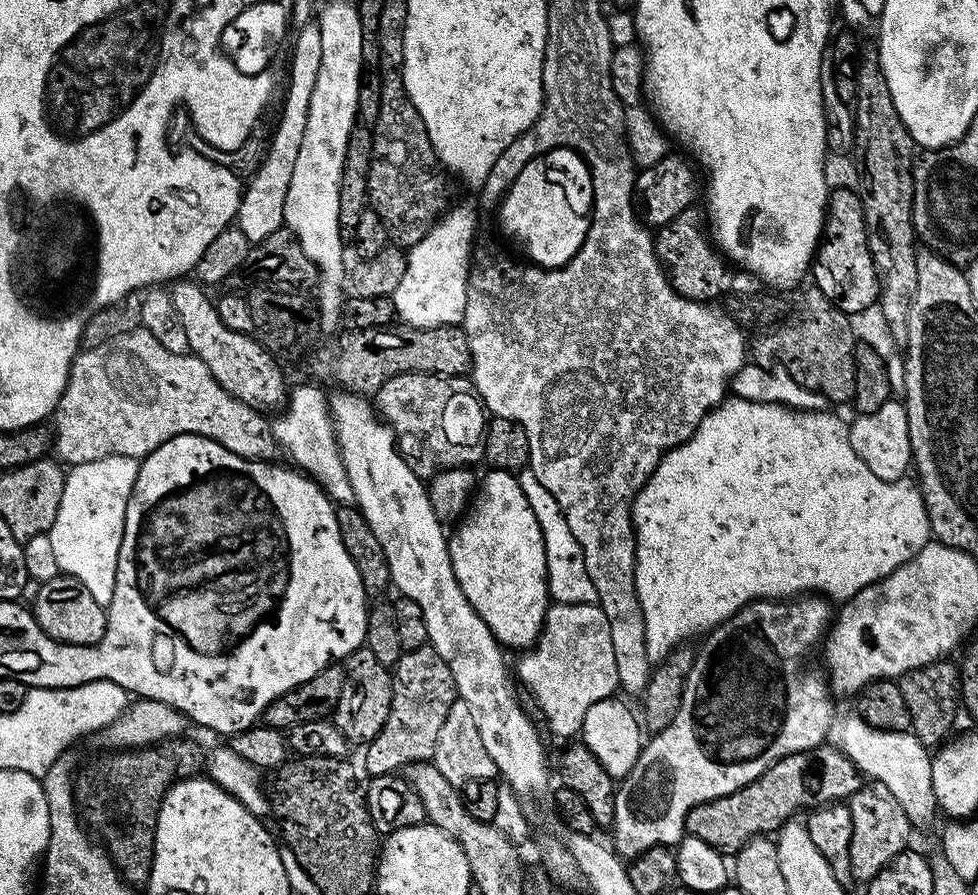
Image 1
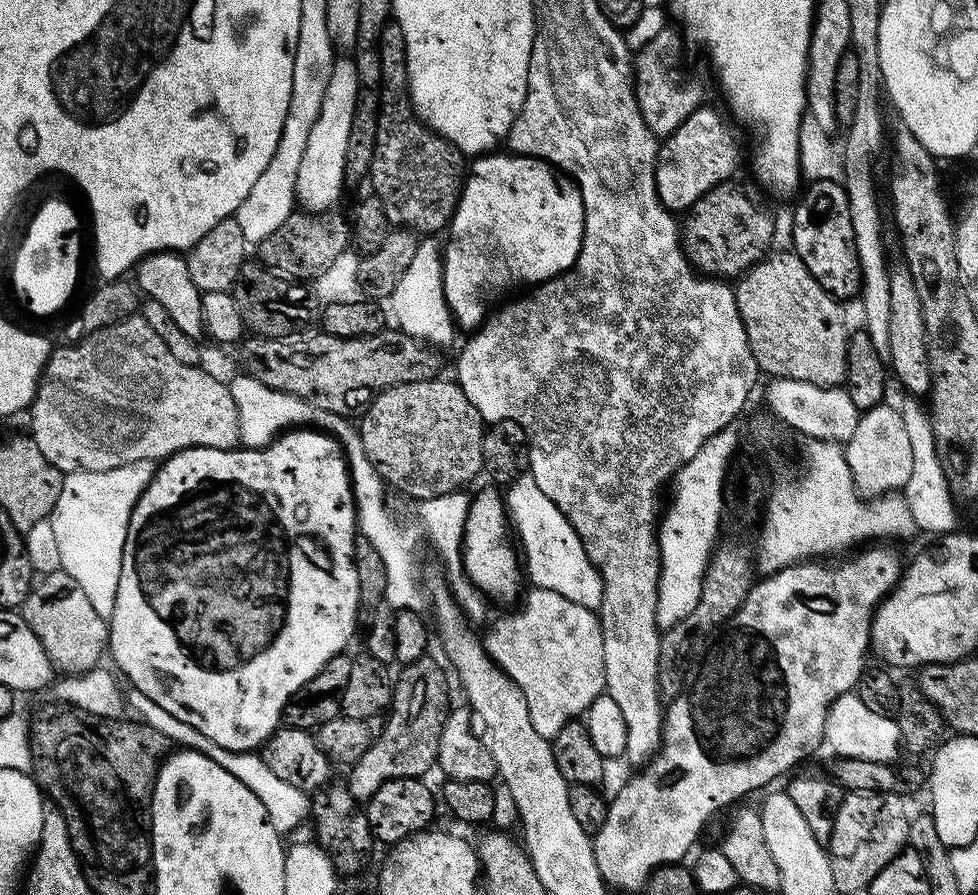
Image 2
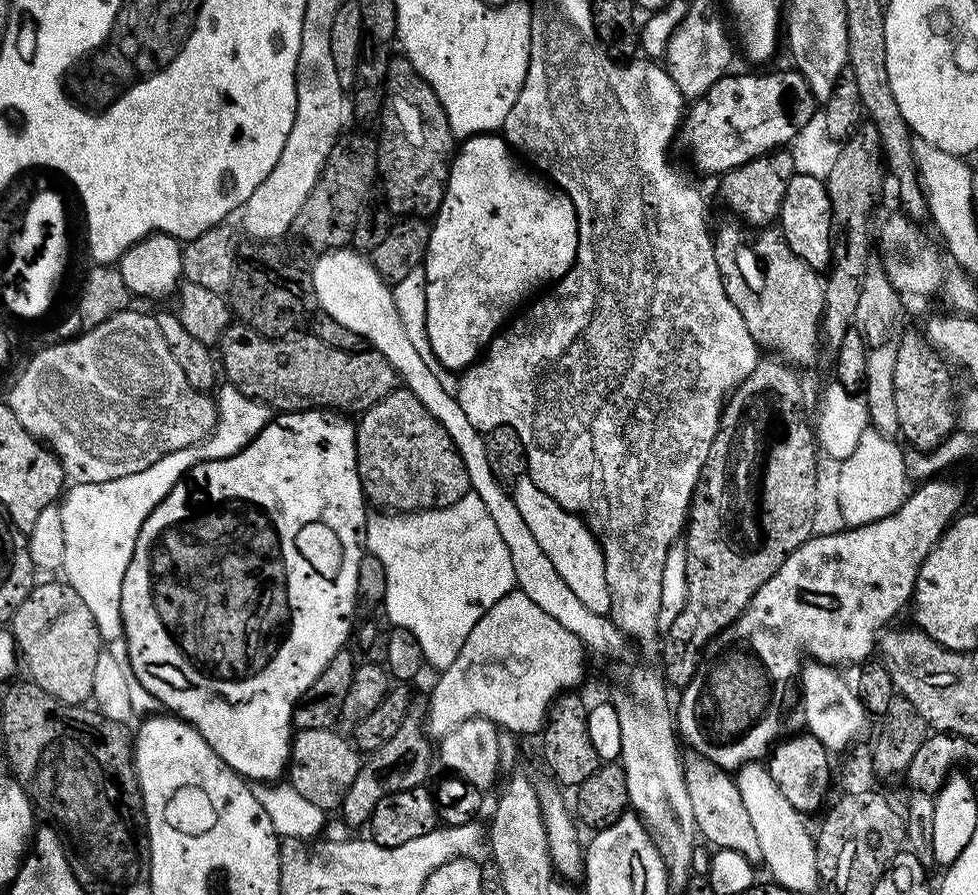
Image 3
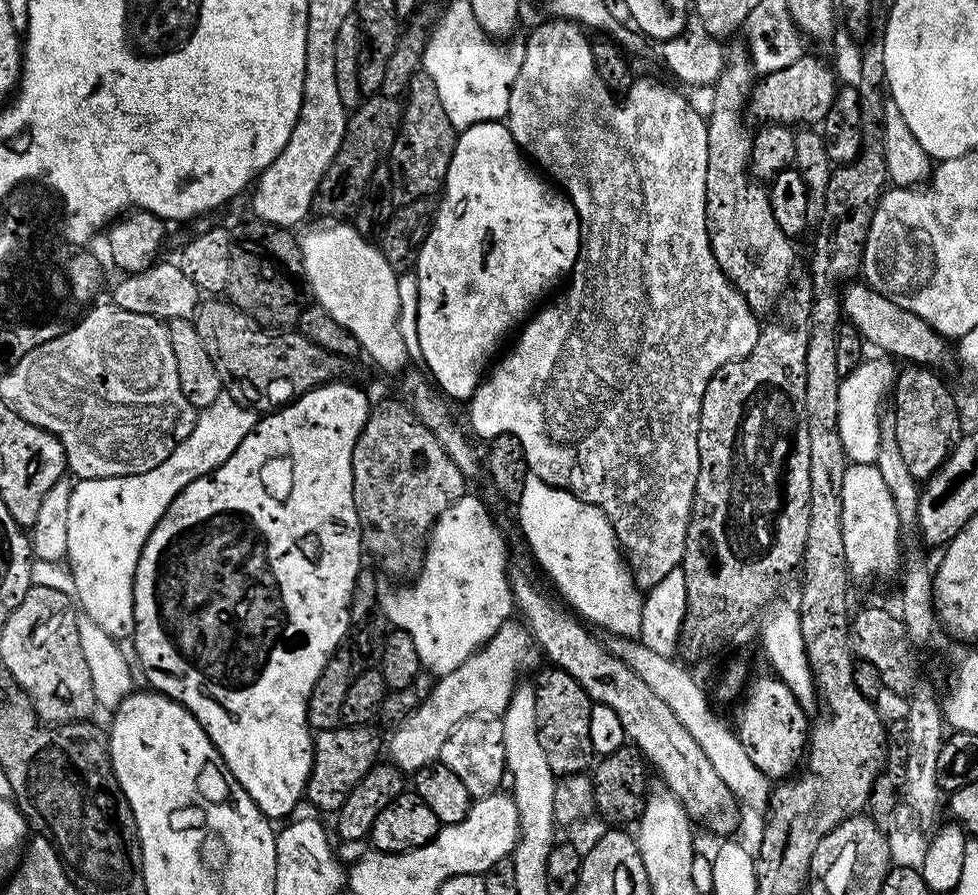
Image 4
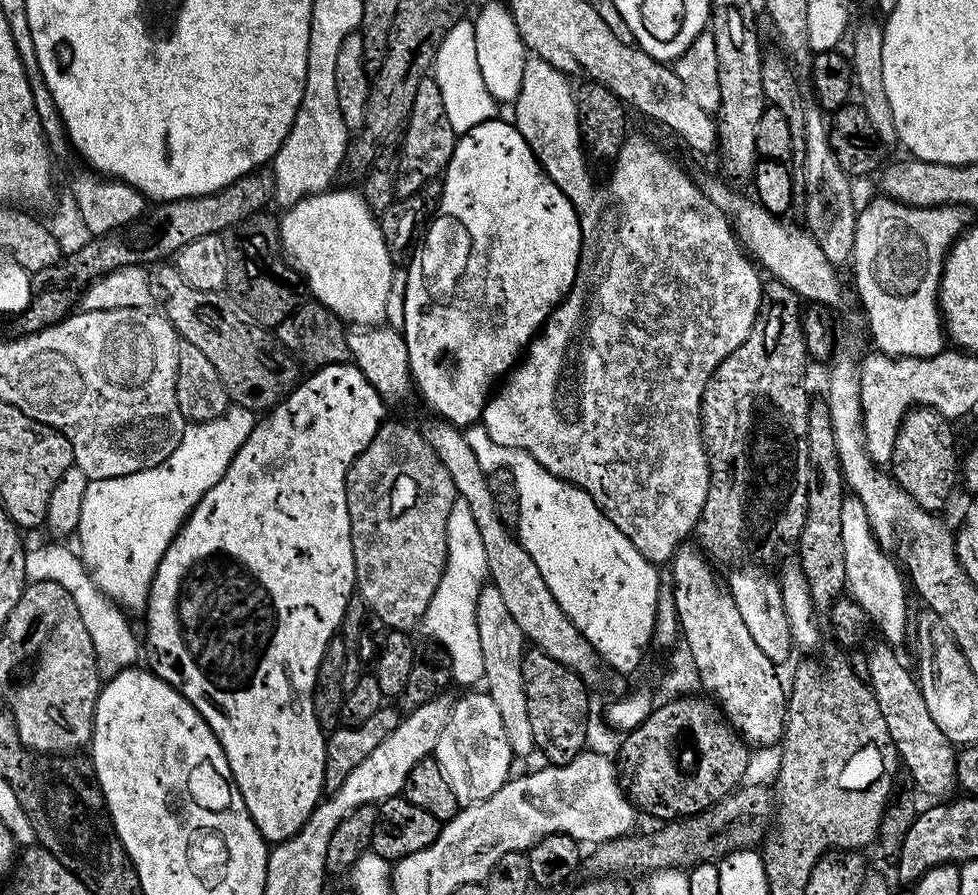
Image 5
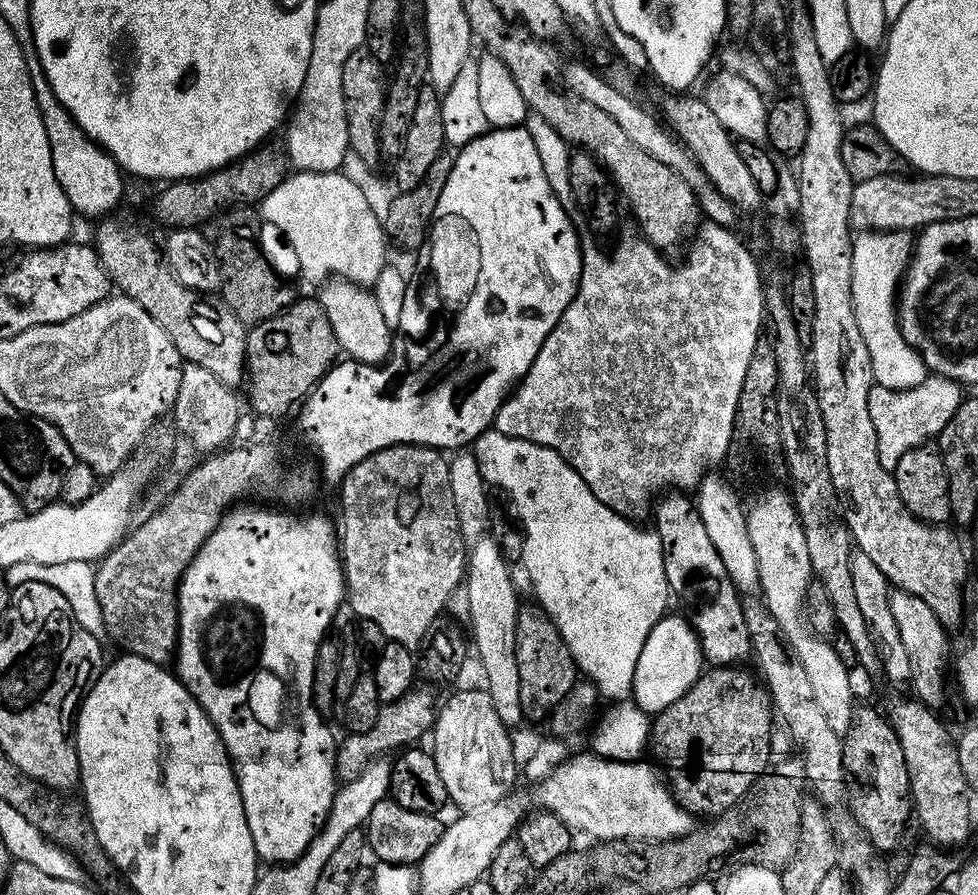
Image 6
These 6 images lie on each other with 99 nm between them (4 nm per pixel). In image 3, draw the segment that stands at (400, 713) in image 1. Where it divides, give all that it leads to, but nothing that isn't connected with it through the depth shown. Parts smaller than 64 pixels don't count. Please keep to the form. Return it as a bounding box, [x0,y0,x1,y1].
[339,714,434,825]

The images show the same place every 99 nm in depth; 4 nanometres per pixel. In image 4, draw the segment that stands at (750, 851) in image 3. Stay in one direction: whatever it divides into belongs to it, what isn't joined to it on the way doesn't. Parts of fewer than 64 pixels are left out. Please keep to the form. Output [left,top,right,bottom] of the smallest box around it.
[508,567,742,838]

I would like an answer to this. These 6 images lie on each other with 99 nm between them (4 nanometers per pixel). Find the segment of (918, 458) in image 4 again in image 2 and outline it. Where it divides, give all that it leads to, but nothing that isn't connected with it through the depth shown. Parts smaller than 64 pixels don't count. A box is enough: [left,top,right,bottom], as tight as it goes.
[886,266,932,398]

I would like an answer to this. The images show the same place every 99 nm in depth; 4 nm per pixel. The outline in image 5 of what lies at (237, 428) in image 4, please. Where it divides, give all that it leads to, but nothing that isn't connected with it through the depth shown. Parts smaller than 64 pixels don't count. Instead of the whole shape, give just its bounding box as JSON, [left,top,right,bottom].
[75,406,257,613]

